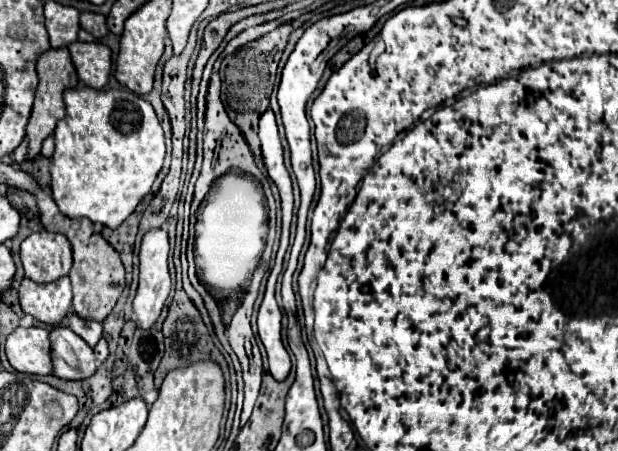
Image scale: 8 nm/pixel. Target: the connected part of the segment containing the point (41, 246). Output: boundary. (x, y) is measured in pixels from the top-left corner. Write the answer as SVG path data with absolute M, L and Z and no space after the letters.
M39 230L21 242L19 256L27 278L35 282L53 282L69 274L71 252L71 242L65 234Z

